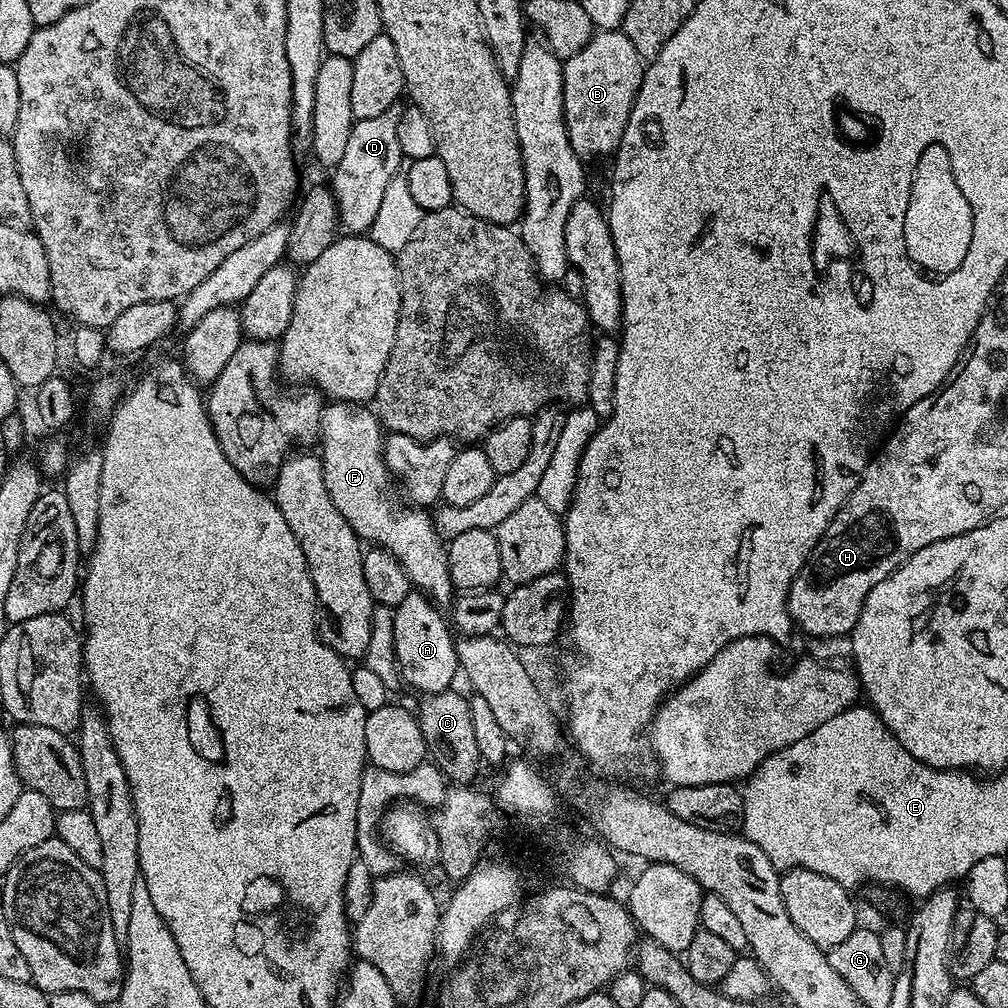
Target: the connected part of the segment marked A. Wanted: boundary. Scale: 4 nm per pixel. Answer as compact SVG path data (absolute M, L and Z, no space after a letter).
M413 590L393 611L394 618L394 650L396 651L396 667L400 673L401 681L412 688L417 688L420 694L430 692L447 692L453 687L452 679L458 676L458 665L456 662L456 643L453 636L448 634L446 616L440 612L433 601L429 600L423 592Z

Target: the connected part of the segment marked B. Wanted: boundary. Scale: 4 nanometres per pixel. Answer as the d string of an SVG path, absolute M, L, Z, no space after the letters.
M600 30L590 37L586 46L582 46L582 50L578 50L578 54L567 57L563 61L563 66L564 125L570 138L570 146L574 146L574 154L578 154L578 158L585 162L596 160L599 156L611 157L622 142L630 110L642 86L646 67L644 57L638 54L638 50L634 50L634 42L630 42L623 30Z

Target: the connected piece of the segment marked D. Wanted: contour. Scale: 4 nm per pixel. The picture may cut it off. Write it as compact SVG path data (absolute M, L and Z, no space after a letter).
M399 103L382 110L375 118L355 121L350 130L350 142L346 142L346 154L331 173L330 187L336 199L338 224L345 233L364 234L371 229L374 217L378 215L378 205L386 186L393 175L402 168L402 157L398 146L398 118L402 111Z

